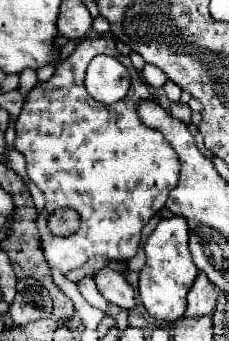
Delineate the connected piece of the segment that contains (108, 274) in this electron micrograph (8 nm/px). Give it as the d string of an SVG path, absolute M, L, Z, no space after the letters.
M105 266L93 274L93 280L97 284L97 290L109 302L113 302L125 310L131 310L135 306L135 292L121 272Z

